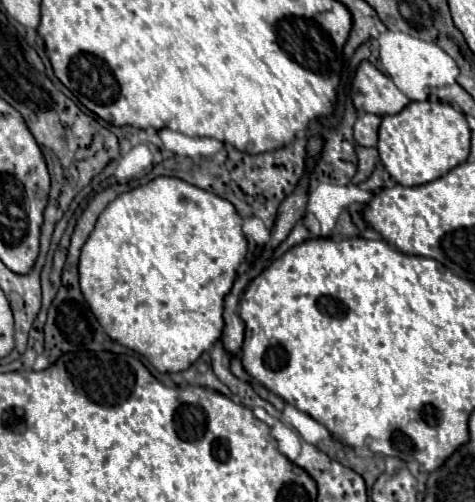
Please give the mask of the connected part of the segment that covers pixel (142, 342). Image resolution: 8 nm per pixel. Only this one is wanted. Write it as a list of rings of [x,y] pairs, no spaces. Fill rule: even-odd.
[[[155,177],[147,185],[139,185],[131,191],[127,191],[127,193],[121,193],[99,215],[99,219],[95,223],[95,229],[87,237],[87,241],[81,249],[81,257],[79,257],[81,293],[83,293],[85,301],[89,303],[93,315],[97,317],[97,321],[101,323],[101,327],[105,329],[105,333],[113,341],[141,353],[159,373],[185,371],[201,357],[203,351],[211,349],[213,343],[219,341],[219,337],[221,337],[221,331],[223,331],[223,325],[225,325],[223,323],[223,299],[231,291],[235,275],[237,275],[237,267],[245,261],[245,255],[247,255],[247,239],[245,239],[241,227],[243,227],[243,219],[229,201],[225,201],[225,199],[221,199],[221,197],[217,197],[217,195],[205,191],[205,189],[199,189],[191,183],[185,183],[183,179],[177,179],[177,177]]]

